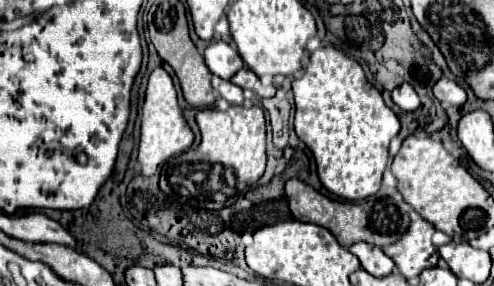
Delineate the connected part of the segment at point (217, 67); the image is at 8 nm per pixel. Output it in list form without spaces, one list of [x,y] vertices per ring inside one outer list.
[[[216,41],[216,43],[208,45],[204,51],[204,61],[206,61],[206,67],[210,69],[210,73],[218,75],[222,79],[230,79],[242,67],[242,59],[240,59],[237,49],[224,41]]]

